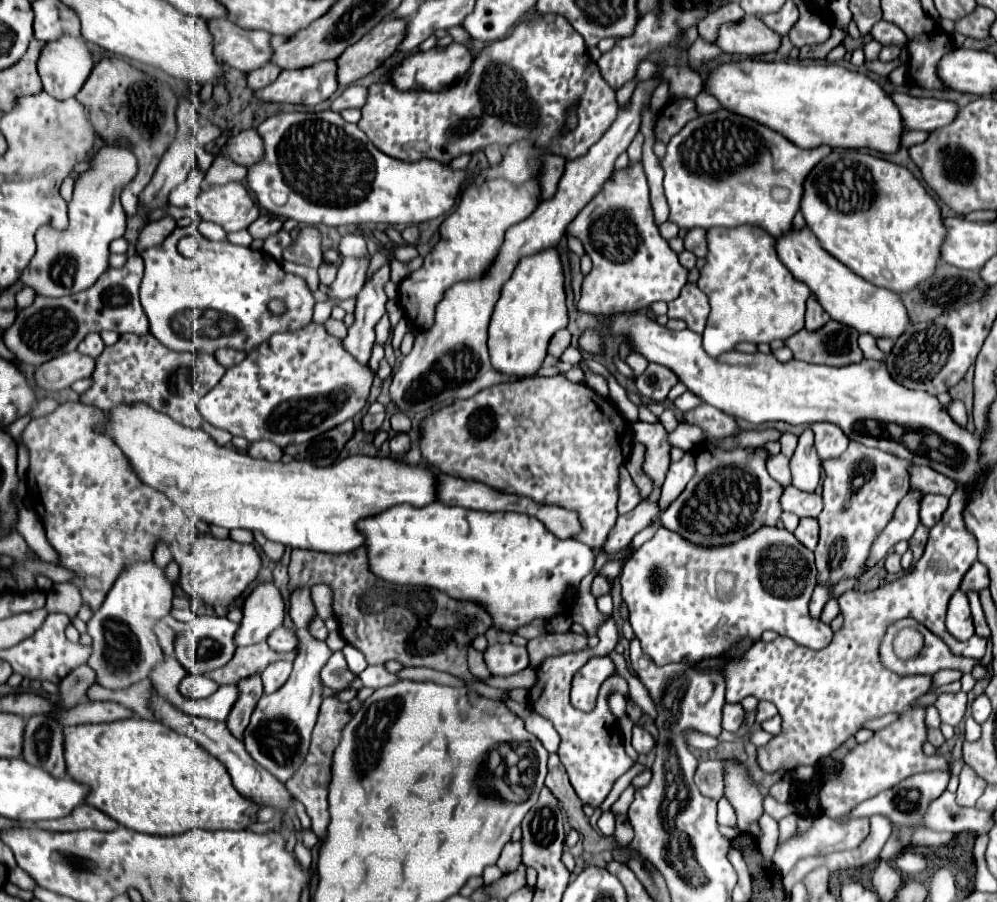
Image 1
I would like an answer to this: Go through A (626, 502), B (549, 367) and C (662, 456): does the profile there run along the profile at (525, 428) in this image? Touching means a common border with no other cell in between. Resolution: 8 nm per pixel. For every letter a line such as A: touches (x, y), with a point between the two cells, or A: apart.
A: touches (619, 496)
B: touches (547, 376)
C: touches (632, 432)

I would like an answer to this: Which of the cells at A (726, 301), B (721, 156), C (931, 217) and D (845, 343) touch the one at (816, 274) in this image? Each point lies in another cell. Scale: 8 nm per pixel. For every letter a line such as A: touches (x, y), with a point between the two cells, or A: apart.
A: touches (789, 269)
B: touches (785, 233)
C: touches (848, 266)
D: touches (847, 324)

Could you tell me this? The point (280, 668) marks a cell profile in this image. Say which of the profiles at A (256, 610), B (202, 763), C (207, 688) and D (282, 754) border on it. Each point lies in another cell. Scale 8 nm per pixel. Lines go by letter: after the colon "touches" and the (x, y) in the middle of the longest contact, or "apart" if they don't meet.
A: apart
B: apart
C: apart
D: touches (283, 683)

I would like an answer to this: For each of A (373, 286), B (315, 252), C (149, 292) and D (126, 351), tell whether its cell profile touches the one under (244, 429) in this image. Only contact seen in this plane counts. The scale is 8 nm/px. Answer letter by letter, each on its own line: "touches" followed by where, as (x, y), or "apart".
A: touches (352, 354)
B: apart
C: touches (278, 332)
D: touches (206, 394)

